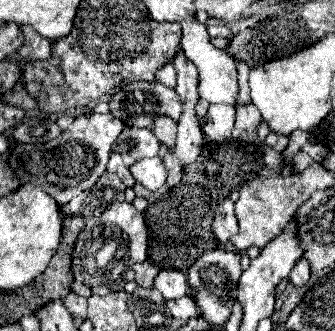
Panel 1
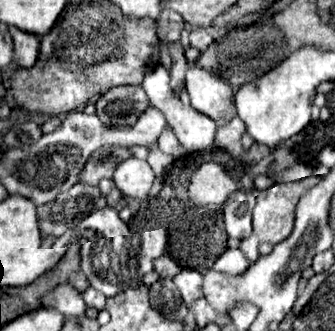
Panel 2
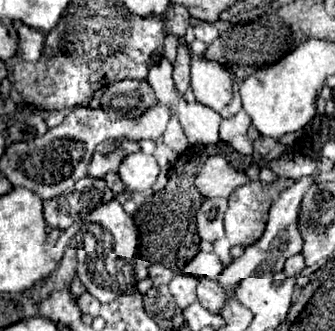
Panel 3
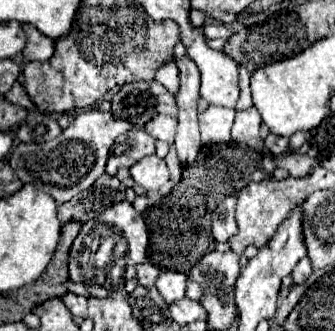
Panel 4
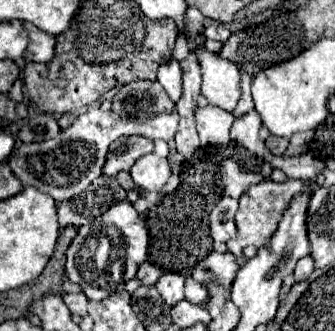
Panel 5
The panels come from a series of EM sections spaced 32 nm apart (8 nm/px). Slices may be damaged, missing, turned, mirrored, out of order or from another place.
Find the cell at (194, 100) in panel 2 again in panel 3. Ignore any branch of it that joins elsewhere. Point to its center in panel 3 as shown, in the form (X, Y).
(213, 86)

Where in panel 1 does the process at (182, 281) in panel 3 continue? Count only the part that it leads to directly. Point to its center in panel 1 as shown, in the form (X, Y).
(173, 285)

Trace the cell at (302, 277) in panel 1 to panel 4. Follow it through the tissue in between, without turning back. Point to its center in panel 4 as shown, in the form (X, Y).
(303, 271)

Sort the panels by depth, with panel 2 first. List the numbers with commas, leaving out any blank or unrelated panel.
2, 3, 5, 4, 1

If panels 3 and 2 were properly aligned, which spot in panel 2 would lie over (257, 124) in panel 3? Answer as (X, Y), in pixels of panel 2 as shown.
(252, 130)

